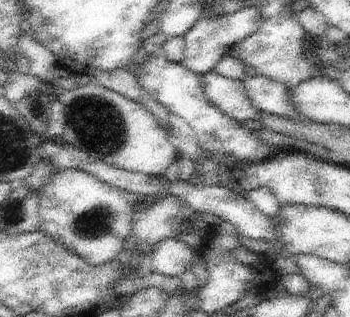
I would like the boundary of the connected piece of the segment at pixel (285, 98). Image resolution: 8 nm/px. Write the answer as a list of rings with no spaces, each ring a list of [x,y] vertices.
[[[258,73],[254,77],[246,77],[242,83],[244,83],[248,99],[252,101],[252,105],[256,109],[266,111],[266,113],[274,113],[274,115],[280,115],[280,117],[290,117],[290,119],[296,119],[296,121],[304,119],[292,107],[290,91],[282,83],[272,81],[264,75],[258,75]]]

